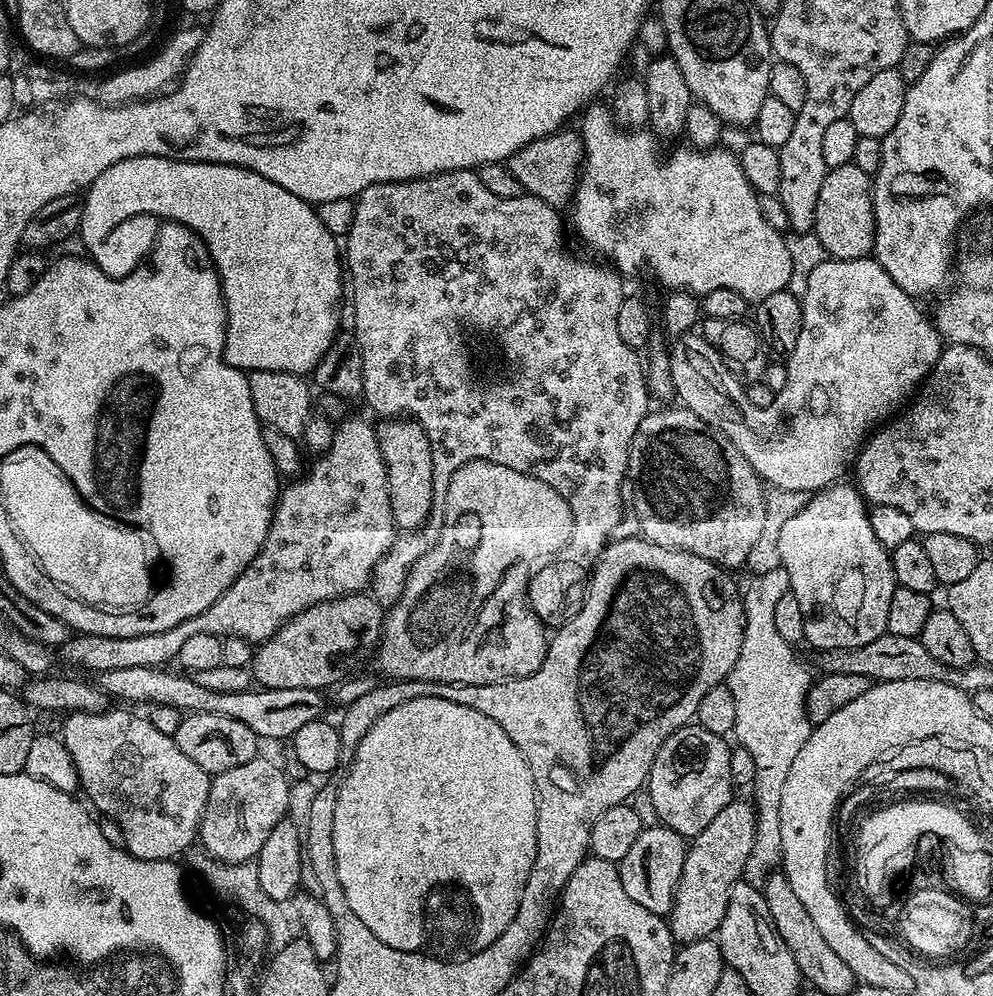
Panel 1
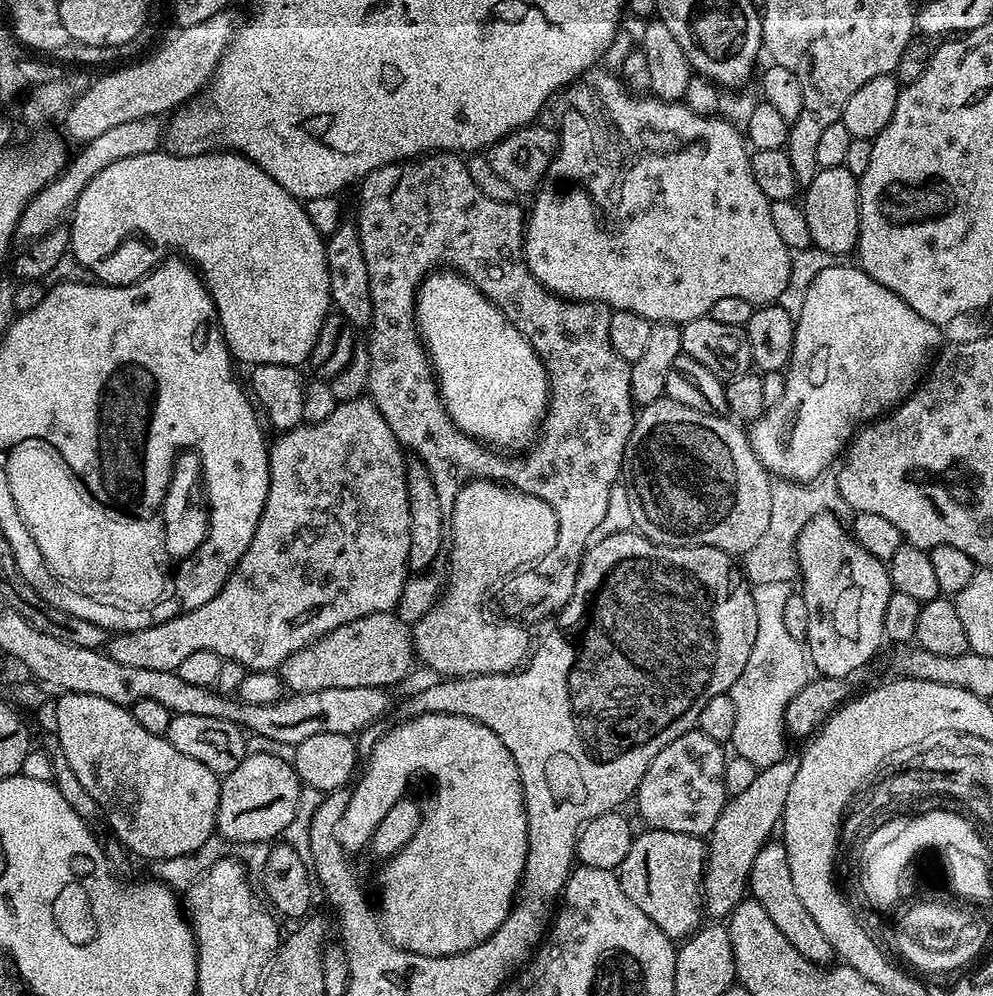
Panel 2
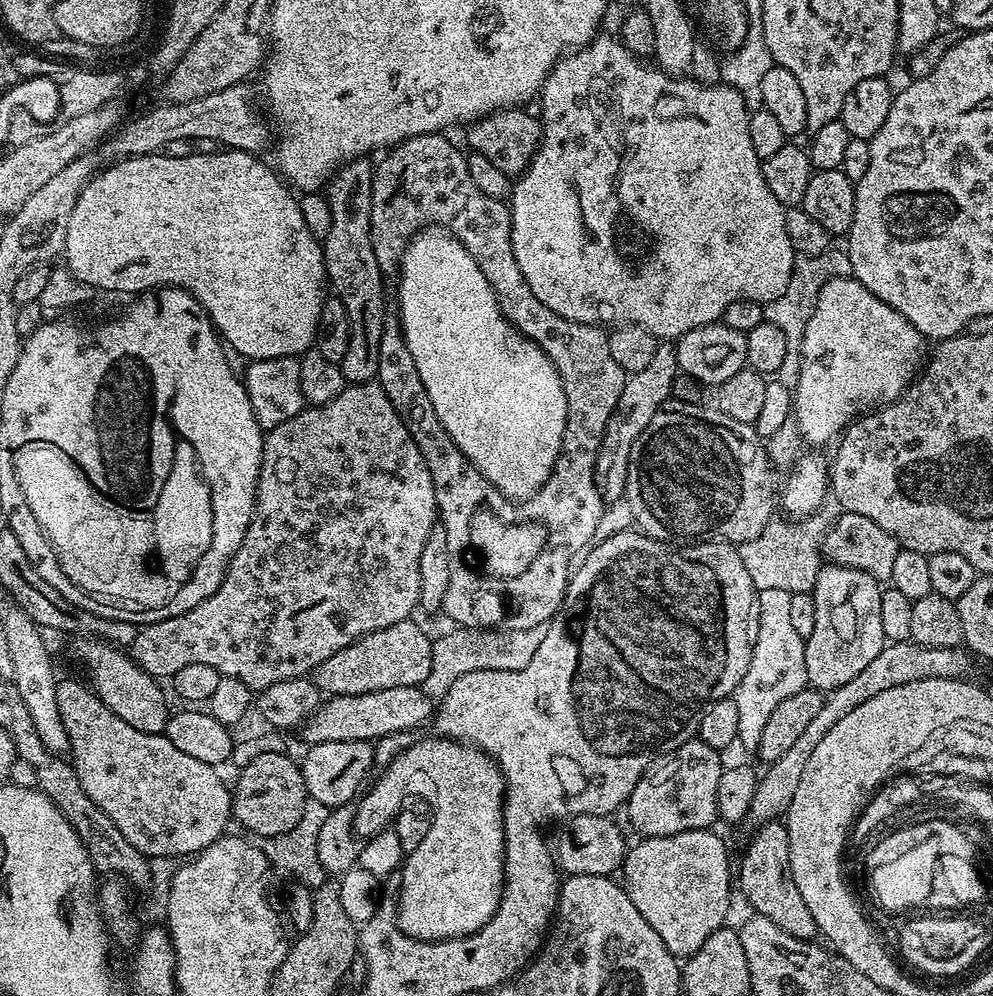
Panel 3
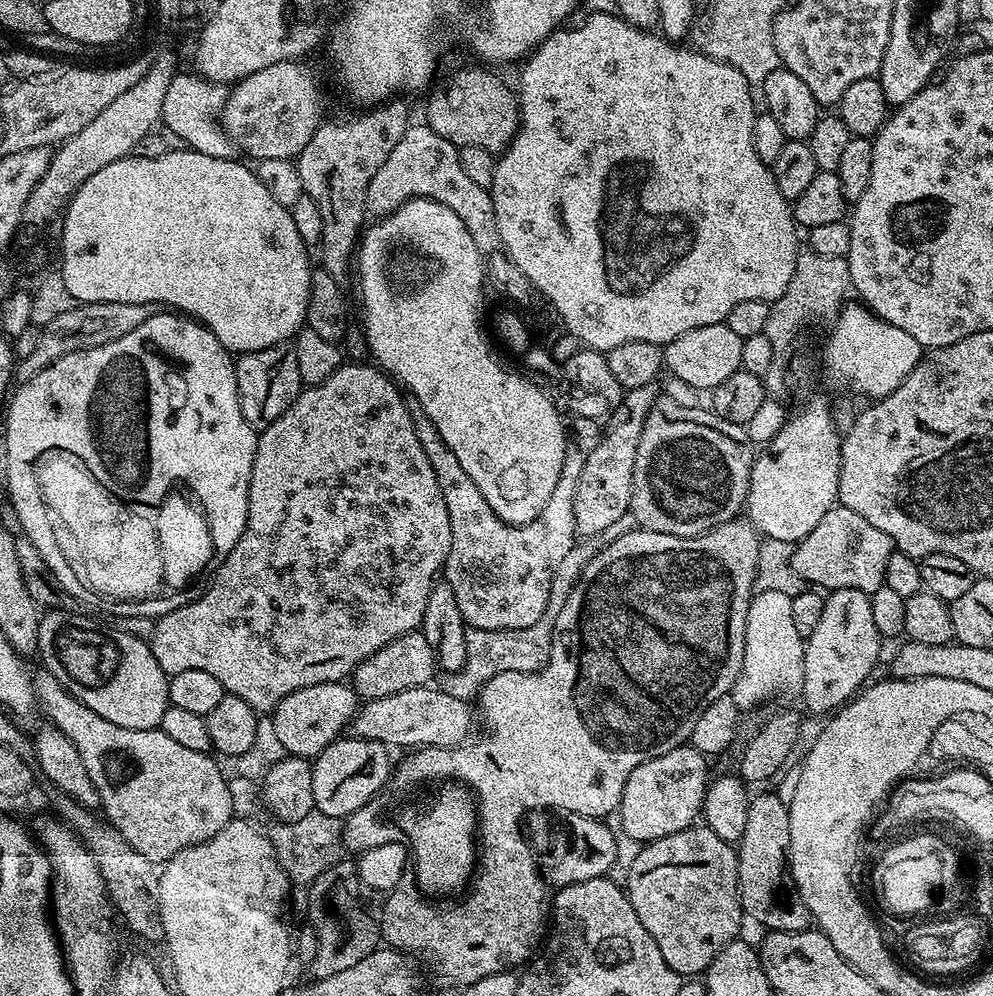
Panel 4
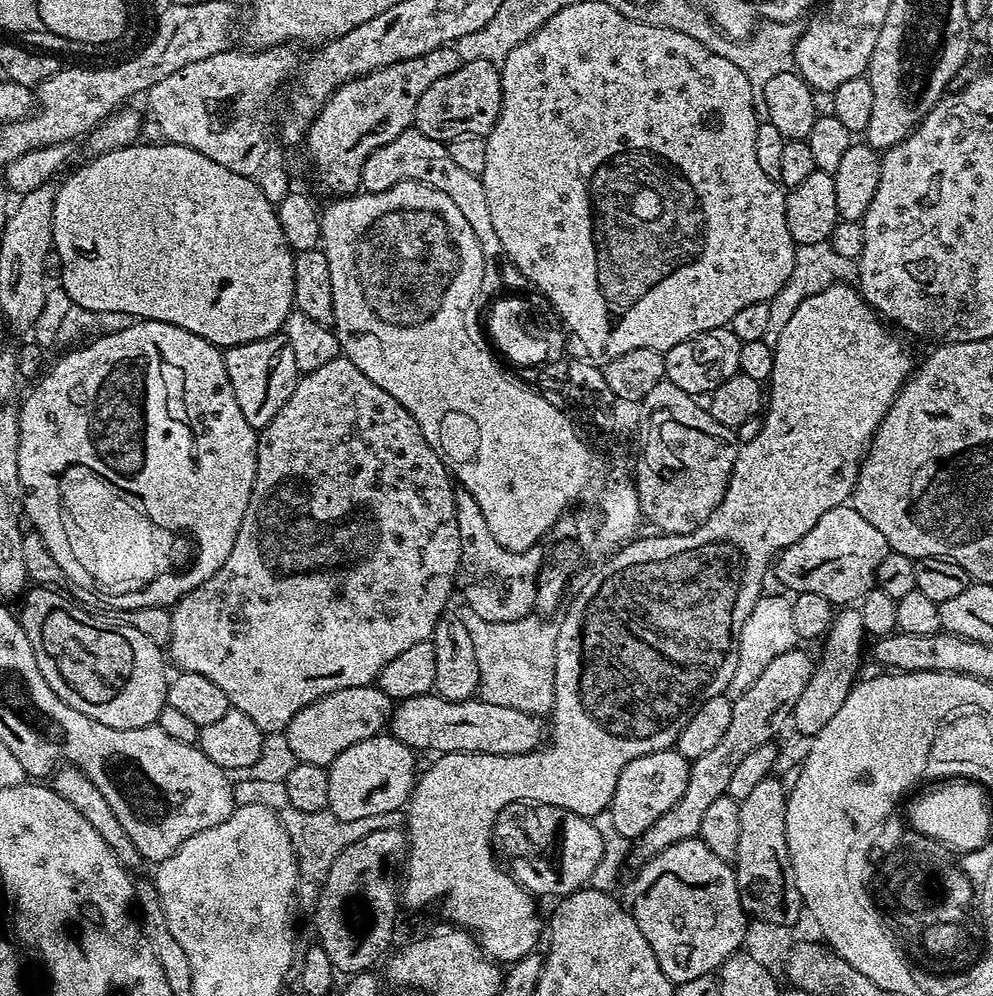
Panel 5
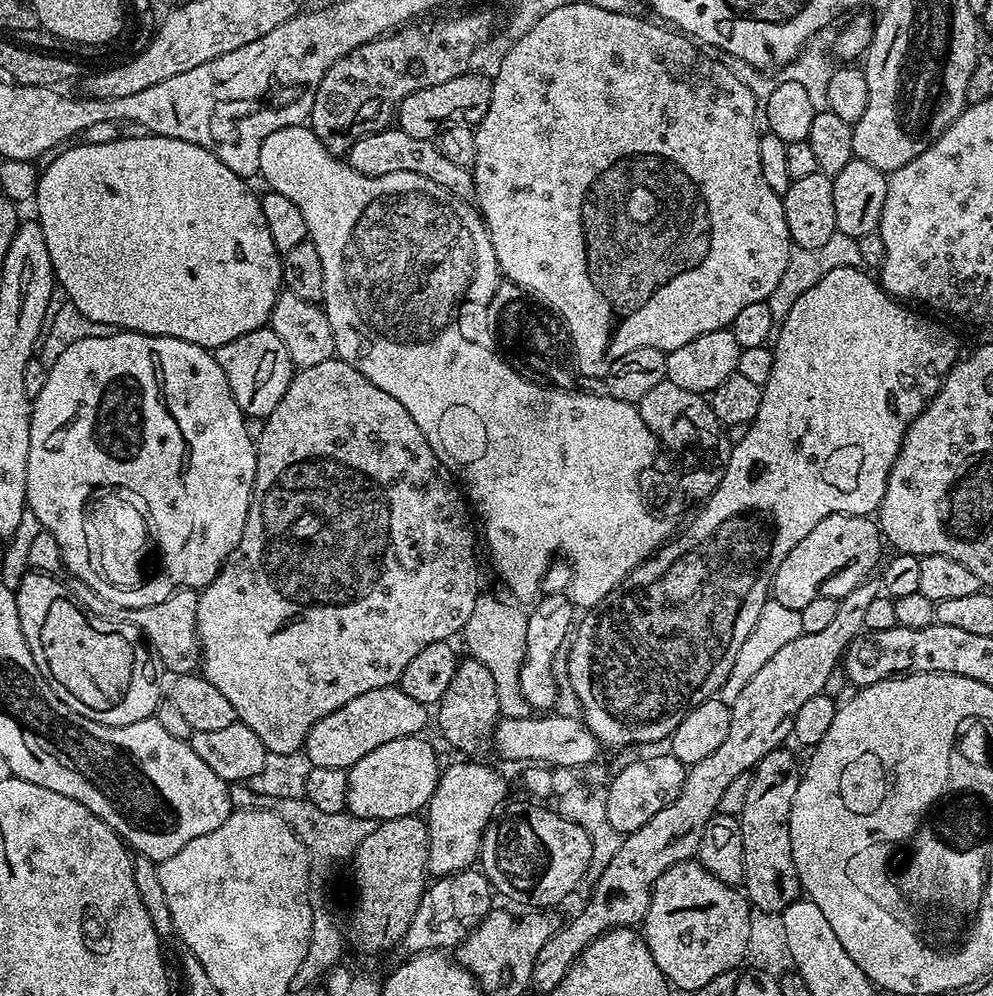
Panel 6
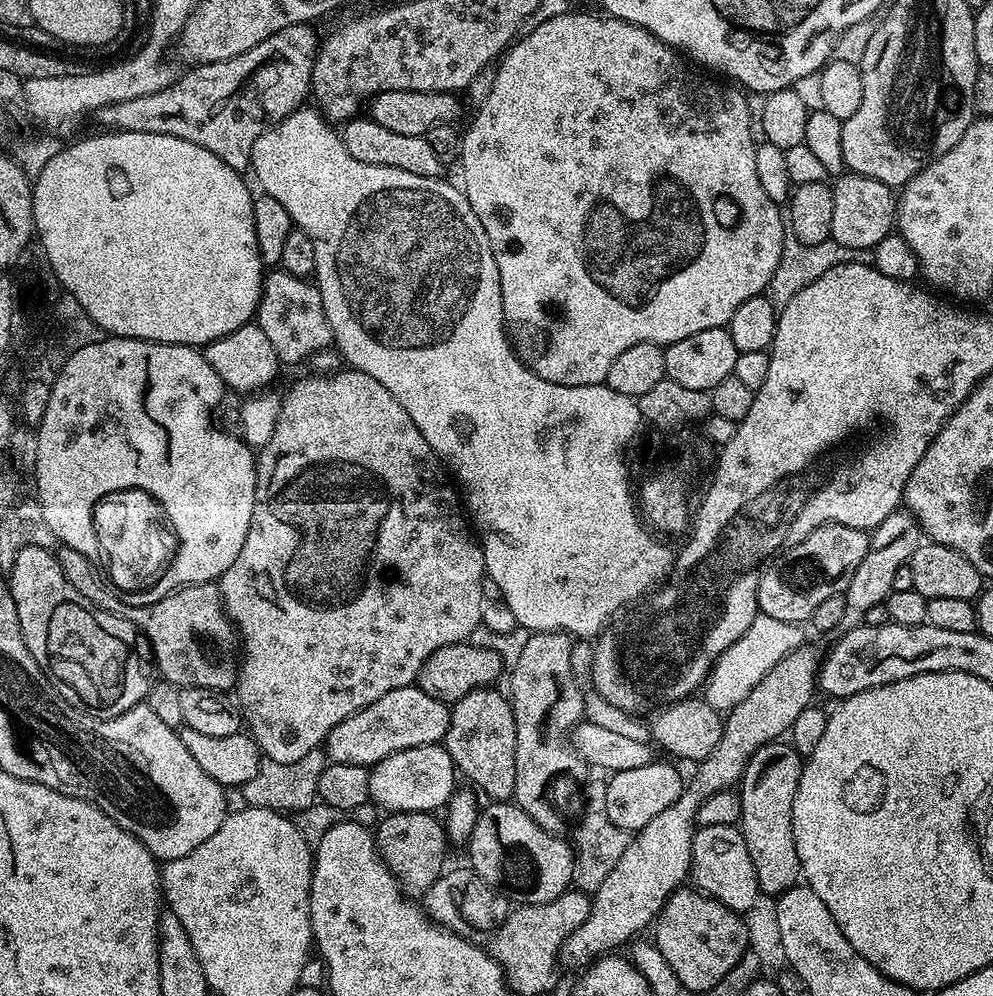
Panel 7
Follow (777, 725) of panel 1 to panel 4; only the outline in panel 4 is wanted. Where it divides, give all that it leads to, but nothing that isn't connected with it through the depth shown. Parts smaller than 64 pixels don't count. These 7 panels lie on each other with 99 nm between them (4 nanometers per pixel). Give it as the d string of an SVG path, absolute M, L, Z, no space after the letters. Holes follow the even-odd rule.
M779 590L756 592L748 607L746 618L746 638L744 639L744 657L736 684L731 695L742 710L756 708L767 702L779 692L792 692L804 683L804 645L805 637L798 634L792 621L791 596Z

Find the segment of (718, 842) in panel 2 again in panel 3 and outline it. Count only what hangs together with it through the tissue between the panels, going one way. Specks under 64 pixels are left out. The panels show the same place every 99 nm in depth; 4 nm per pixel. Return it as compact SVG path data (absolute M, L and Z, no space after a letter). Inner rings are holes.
M911 639L885 643L884 649L857 676L825 695L822 710L818 710L817 716L802 729L802 734L798 734L790 750L786 750L782 758L778 758L763 769L765 772L762 772L757 779L754 802L750 802L747 819L753 820L753 825L759 826L767 824L769 820L783 817L787 813L790 802L794 798L794 790L798 790L798 782L802 782L806 762L810 762L810 754L814 754L818 742L826 738L830 726L834 726L838 718L846 718L846 714L862 706L862 702L867 702L869 698L874 698L893 686L906 686L906 682L922 682L930 678L959 680L967 677L969 675L967 672L972 668L971 659L973 660L973 657L963 647L941 650L935 646L913 644Z

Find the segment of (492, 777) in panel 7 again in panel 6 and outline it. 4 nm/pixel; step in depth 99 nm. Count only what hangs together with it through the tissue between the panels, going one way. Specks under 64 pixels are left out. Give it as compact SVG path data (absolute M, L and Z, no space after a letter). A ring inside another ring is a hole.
M464 658L456 665L454 678L450 678L450 686L446 686L446 694L442 694L440 703L434 712L434 720L440 723L440 732L444 740L452 748L465 752L465 757L476 758L479 752L489 751L490 741L496 727L496 721L502 713L498 706L498 690L494 686L494 678L482 662Z

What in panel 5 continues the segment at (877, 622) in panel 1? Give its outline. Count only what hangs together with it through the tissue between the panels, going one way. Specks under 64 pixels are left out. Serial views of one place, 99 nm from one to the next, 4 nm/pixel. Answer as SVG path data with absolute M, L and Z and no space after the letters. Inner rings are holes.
M848 606L843 610L837 611L836 619L832 621L832 629L828 632L828 635L823 637L822 645L824 644L824 649L821 650L820 656L818 652L818 659L814 664L814 671L812 677L810 678L810 682L806 682L806 690L802 690L802 695L798 698L798 706L794 706L794 710L792 711L791 723L793 725L796 724L796 728L801 732L805 738L811 738L818 734L818 730L822 730L822 726L826 726L826 722L830 722L830 718L834 718L834 714L838 714L839 708L842 706L842 702L846 702L846 698L850 694L850 690L852 689L852 685L857 683L858 677L861 675L860 672L860 655L864 652L864 640L866 640L866 633L863 626L862 614L860 610L857 610L855 607Z

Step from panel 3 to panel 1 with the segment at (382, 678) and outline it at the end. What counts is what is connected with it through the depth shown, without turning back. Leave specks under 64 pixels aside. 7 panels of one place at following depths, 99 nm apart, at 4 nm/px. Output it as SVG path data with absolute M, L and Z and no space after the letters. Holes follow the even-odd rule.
M371 594L338 596L307 608L302 614L292 617L288 623L278 629L268 640L263 641L254 652L254 680L260 688L315 688L325 690L331 684L344 680L359 664L373 659L382 639L384 630L385 605L376 601Z

